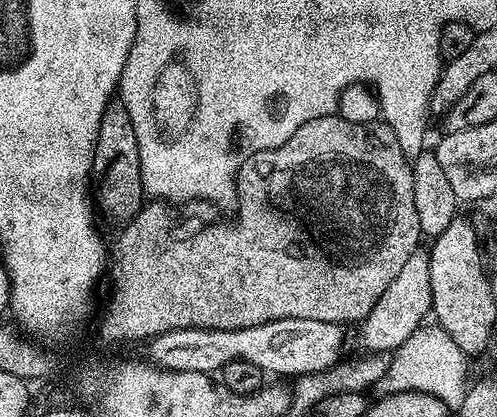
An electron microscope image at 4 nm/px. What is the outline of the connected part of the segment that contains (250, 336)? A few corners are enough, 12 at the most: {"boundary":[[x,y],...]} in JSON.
{"boundary":[[305,318],[153,337],[162,371],[218,373],[245,360],[272,375],[326,372],[344,329]]}

